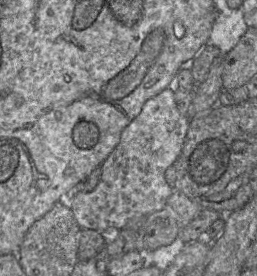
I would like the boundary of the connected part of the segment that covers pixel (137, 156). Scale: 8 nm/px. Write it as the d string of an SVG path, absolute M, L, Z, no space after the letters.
M168 87L148 99L140 114L123 130L116 148L100 166L101 176L96 187L90 192L75 191L66 199L81 229L100 233L109 228L121 230L131 218L149 215L166 207L167 199L174 190L167 183L165 172L179 157L190 123L190 117L178 110L174 93L175 87Z

